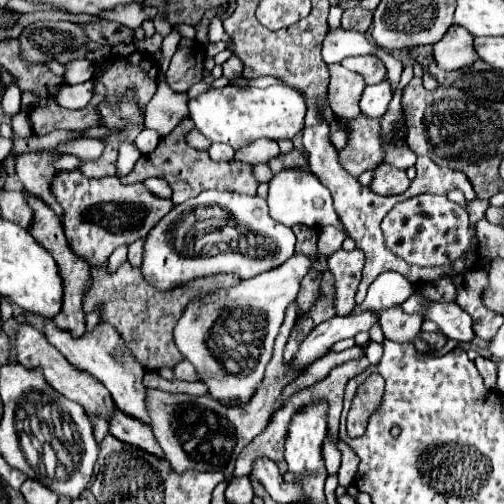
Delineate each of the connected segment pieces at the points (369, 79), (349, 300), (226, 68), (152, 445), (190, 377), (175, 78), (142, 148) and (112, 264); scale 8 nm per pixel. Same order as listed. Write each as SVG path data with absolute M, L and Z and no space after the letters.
M351 56L341 62L347 70L357 72L365 78L365 84L379 84L385 80L385 64L377 56Z
M359 248L353 252L335 252L329 256L329 272L333 274L335 286L335 312L337 316L347 316L355 308L355 292L361 280L361 268L365 256Z
M232 55L229 60L227 60L223 65L223 76L226 78L232 79L232 78L239 78L242 76L243 72L243 64L241 60L235 56Z
M117 410L117 420L113 420L113 424L109 424L109 432L121 442L127 442L139 450L145 450L157 458L159 456L165 458L165 452L161 452L151 428L145 428L145 424L141 424L133 418L125 418L125 414L121 410Z
M183 360L181 364L177 364L173 370L175 370L175 378L179 378L179 380L187 380L187 382L197 382L199 380L197 370L187 360Z
M181 38L177 52L171 58L165 80L173 92L187 92L195 82L203 78L203 62L205 62L205 46L197 40Z
M143 130L143 132L135 138L135 146L137 146L137 150L139 150L143 156L151 154L151 152L157 148L157 144L159 144L159 134L157 134L155 130Z
M119 246L119 248L109 256L109 270L117 270L125 260L127 260L127 246Z

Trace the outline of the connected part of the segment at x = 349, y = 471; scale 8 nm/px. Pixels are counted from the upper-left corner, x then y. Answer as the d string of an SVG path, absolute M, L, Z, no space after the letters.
M337 442L337 444L339 444L339 450L343 454L343 462L339 468L339 484L349 488L353 484L353 476L357 472L357 456L345 442Z

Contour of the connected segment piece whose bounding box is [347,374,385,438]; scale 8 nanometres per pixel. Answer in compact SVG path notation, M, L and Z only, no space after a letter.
M371 374L357 388L357 394L353 398L353 404L351 404L351 410L349 410L349 416L347 416L347 434L351 438L359 438L365 432L369 416L381 404L383 386L385 386L385 380L381 378L381 374Z

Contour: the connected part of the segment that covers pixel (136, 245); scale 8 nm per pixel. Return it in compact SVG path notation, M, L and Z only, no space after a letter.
M145 238L143 240L137 240L129 246L129 262L133 266L139 266L141 260L143 260L143 246L145 246Z

